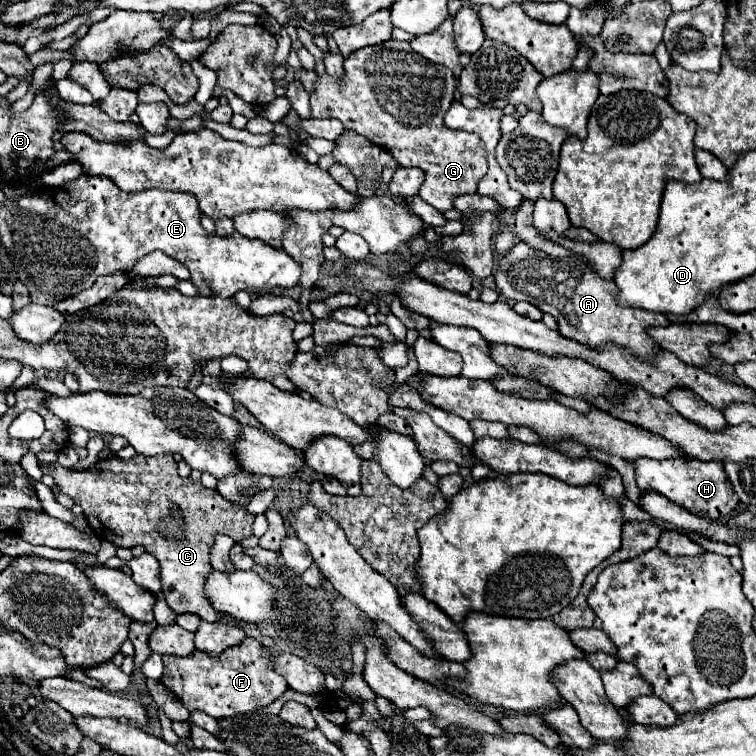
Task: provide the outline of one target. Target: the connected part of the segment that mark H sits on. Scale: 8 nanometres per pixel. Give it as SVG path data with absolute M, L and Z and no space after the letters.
M635 460L635 474L637 474L637 486L641 488L653 488L667 496L671 502L685 506L689 512L697 516L709 516L709 518L723 518L727 516L737 504L739 498L733 492L733 486L729 484L729 478L725 476L723 464L713 462L701 462L701 460Z

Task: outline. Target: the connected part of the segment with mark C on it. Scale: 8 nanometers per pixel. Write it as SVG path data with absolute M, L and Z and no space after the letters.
M135 454L129 460L123 460L119 456L111 456L105 460L99 460L87 470L77 470L69 472L61 464L39 464L45 474L51 474L55 478L55 484L59 490L67 496L71 496L81 508L83 514L93 528L95 536L101 540L109 540L115 546L121 548L133 548L137 544L145 546L145 552L153 554L159 564L161 564L161 586L163 586L163 596L171 610L177 614L191 612L201 616L205 622L225 622L225 624L241 624L233 616L225 612L217 612L209 598L205 596L205 580L209 572L213 572L213 566L209 562L209 552L215 542L217 534L225 534L233 538L235 542L241 542L249 538L251 526L255 516L249 514L245 508L235 506L233 502L225 500L217 490L205 488L201 482L193 482L191 478L181 478L177 474L177 464L173 456L161 454L161 456L141 456Z

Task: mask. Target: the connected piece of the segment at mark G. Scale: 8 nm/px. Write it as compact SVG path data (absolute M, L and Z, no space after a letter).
M385 40L345 58L345 82L333 80L329 74L317 78L317 88L311 94L311 116L337 118L347 130L355 130L389 150L401 166L421 168L427 180L419 196L433 208L447 212L457 196L477 192L477 184L487 170L481 138L477 134L469 138L467 132L449 130L443 124L443 116L455 100L455 90L455 74L447 66L425 60L413 52L409 42Z

